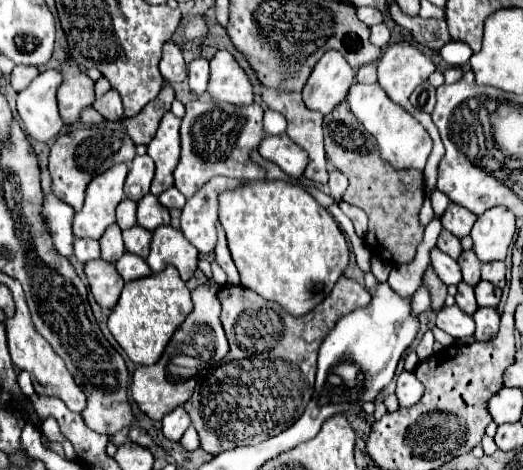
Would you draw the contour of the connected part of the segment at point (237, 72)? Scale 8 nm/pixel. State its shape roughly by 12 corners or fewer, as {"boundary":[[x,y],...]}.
{"boundary":[[228,51],[210,61],[208,93],[216,101],[250,105],[248,75]]}

